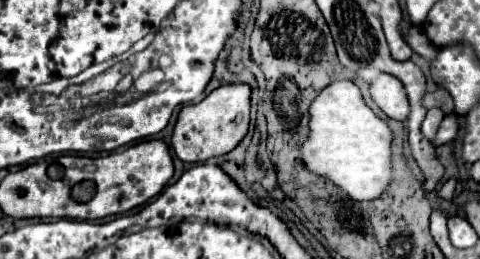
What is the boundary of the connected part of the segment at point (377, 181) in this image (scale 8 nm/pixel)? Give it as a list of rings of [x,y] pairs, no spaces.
[[[342,79],[330,83],[310,107],[310,137],[302,143],[302,161],[312,173],[322,175],[342,187],[342,191],[346,191],[348,197],[354,201],[378,199],[386,193],[386,187],[390,187],[392,183],[392,139],[394,133],[388,127],[386,119],[378,117],[366,105],[360,89],[352,81]]]

